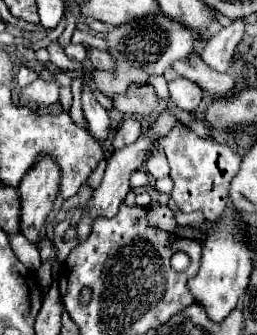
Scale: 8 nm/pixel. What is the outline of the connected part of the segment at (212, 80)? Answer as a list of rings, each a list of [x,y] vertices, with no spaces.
[[[198,54],[194,58],[186,58],[186,62],[176,62],[174,70],[176,70],[176,74],[198,84],[206,94],[210,94],[214,98],[226,96],[236,84],[236,78],[232,74],[220,74],[220,72],[212,70],[210,66],[206,66],[202,62],[202,58]]]

